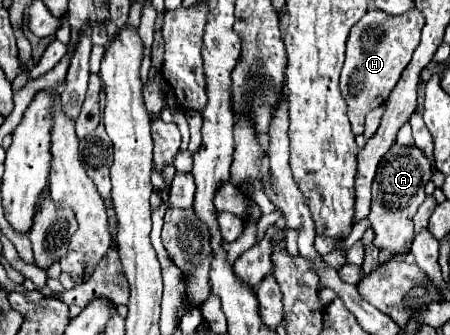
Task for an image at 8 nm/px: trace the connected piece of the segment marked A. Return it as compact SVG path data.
M394 144L386 154L384 160L380 160L380 168L376 172L374 184L372 184L372 212L368 220L372 222L372 230L376 234L374 246L380 250L386 250L386 254L402 254L408 250L408 242L412 240L412 218L418 210L418 206L424 202L424 186L428 184L432 176L432 166L426 154L418 148L400 148Z

